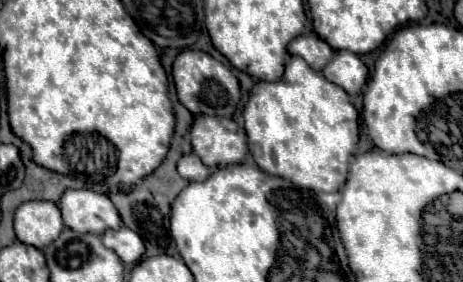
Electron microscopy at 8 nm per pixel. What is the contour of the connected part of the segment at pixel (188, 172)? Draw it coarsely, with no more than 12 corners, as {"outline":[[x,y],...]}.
{"outline":[[194,153],[178,161],[178,173],[188,181],[202,181],[208,167]]}

